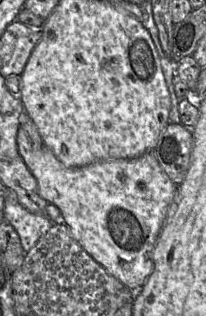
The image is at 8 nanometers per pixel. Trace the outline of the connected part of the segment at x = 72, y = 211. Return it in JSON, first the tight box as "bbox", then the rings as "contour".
{"bbox":[16,124,178,291],"contour":[[[21,124],[16,142],[20,156],[37,180],[40,196],[60,209],[62,222],[68,227],[72,237],[110,275],[129,290],[139,291],[153,271],[155,244],[178,187],[161,169],[153,151],[134,159],[102,160],[83,167],[68,168],[47,147],[33,150]]]}

